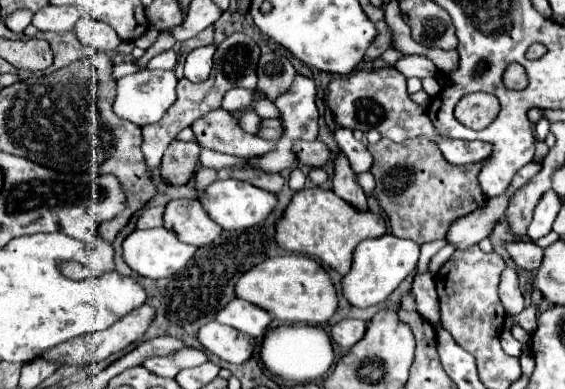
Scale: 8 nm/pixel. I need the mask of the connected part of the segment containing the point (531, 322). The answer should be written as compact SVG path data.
M532 305L524 308L518 316L510 316L506 320L506 328L512 328L512 324L518 323L528 333L532 334L537 328L536 311Z

